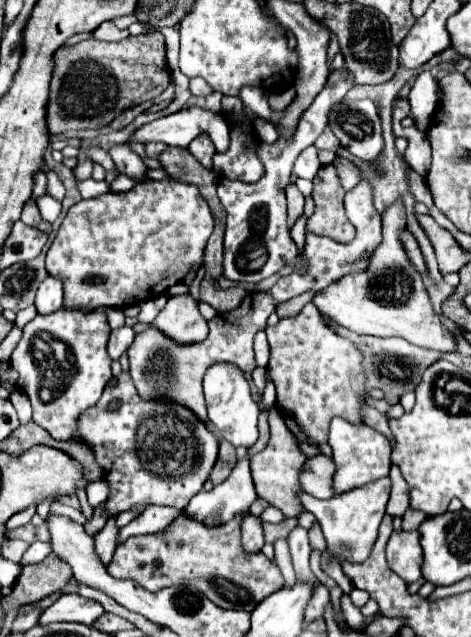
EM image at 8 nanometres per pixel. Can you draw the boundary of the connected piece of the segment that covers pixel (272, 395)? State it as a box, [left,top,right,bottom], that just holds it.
[262,371,276,410]

